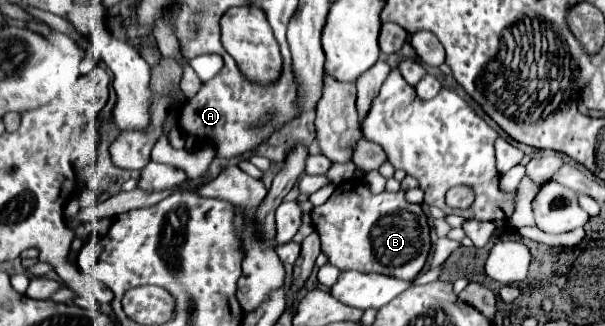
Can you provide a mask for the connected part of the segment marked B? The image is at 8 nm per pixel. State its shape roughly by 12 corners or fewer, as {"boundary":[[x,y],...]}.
{"boundary":[[338,185],[312,223],[340,271],[412,281],[432,249],[402,189]]}

